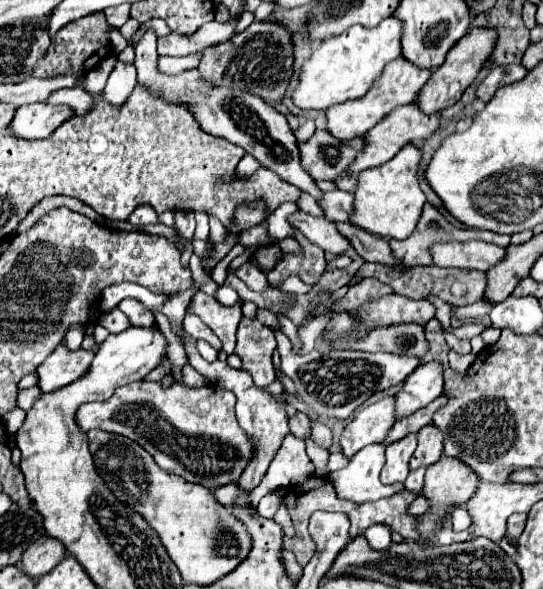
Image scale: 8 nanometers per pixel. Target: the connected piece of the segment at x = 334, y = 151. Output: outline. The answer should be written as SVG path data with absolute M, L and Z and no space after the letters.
M315 131L311 139L297 141L299 147L299 159L301 167L313 177L313 179L327 179L333 181L335 177L345 173L345 167L349 167L351 159L355 159L357 151L363 147L363 139L353 139L341 143L339 139L333 139L327 131Z

